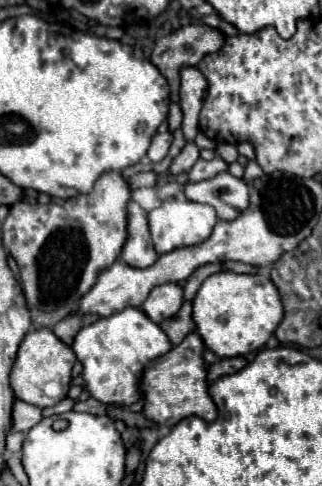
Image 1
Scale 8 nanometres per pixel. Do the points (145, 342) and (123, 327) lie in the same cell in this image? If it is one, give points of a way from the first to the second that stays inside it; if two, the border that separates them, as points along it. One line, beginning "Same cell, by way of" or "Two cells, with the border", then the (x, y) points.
Same cell, by way of (132, 338)

